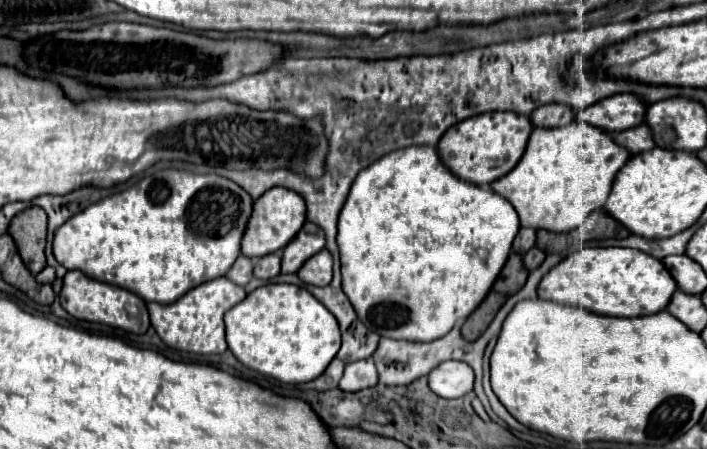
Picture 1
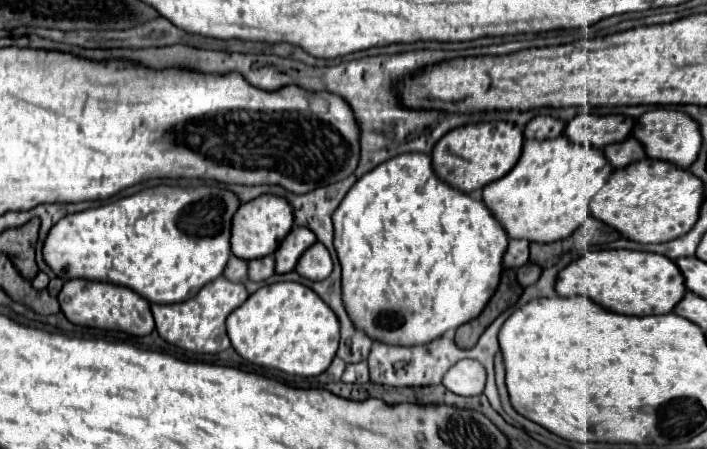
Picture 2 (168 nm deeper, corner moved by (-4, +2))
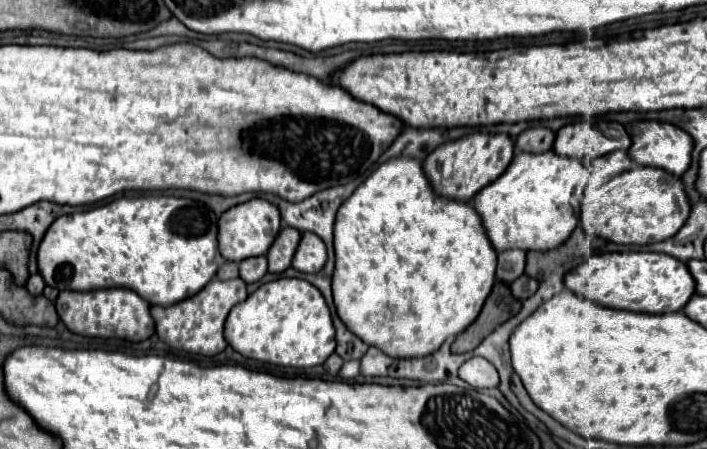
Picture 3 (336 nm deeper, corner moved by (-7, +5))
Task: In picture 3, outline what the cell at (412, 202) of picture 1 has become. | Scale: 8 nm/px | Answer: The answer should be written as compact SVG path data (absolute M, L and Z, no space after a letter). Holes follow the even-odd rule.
M399 156L399 158L383 162L365 182L361 182L355 188L353 196L349 196L349 200L345 200L337 212L335 272L333 272L333 300L337 306L337 314L355 336L365 340L369 346L377 346L377 348L385 350L389 356L397 356L397 358L427 356L427 354L435 352L449 336L457 336L459 332L463 332L479 316L483 302L495 284L495 268L497 268L497 252L495 252L493 244L487 240L487 232L485 232L481 216L467 202L437 196L423 172L423 162L413 160L411 156Z

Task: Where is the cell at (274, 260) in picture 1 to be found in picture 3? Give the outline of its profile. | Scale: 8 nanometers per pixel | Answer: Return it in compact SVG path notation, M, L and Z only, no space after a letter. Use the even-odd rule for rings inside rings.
M257 256L257 258L247 258L243 262L239 262L239 272L241 278L249 284L249 282L257 282L267 274L267 256Z

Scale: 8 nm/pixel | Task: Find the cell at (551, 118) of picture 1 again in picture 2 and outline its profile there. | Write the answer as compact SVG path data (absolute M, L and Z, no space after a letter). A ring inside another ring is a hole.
M534 117L526 127L524 127L524 137L526 139L556 139L564 131L564 123L554 117Z

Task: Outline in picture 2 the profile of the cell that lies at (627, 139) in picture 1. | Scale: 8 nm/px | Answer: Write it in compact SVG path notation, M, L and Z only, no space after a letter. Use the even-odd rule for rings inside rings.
M626 139L622 143L616 143L616 145L610 145L610 147L604 147L602 149L604 157L608 159L610 165L614 165L614 169L622 169L634 161L640 161L646 157L644 153L644 147L634 139Z

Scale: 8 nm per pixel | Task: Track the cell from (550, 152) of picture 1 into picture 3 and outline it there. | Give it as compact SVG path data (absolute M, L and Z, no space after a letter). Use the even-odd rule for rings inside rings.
M553 150L539 154L515 152L513 162L503 176L475 196L475 210L483 218L483 226L493 242L493 248L499 252L499 280L513 282L525 272L523 250L551 250L569 238L579 224L581 196L589 176L591 170L579 158L559 156Z

